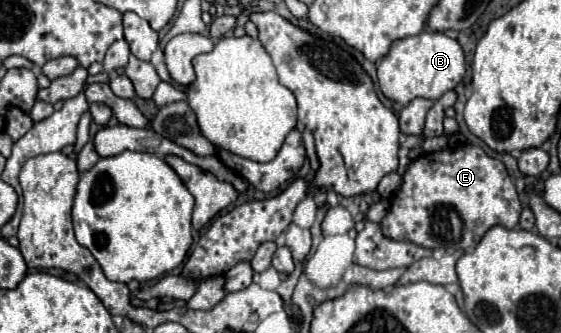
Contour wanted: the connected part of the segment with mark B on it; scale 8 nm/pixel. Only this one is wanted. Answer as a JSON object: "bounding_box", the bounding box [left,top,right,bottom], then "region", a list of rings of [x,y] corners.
{"bounding_box":[377,31,465,105],"region":[[[421,31],[415,37],[405,37],[393,43],[387,57],[377,65],[377,79],[383,95],[401,105],[411,103],[417,97],[439,99],[445,91],[455,89],[465,75],[465,55],[461,45],[445,33]]]}

